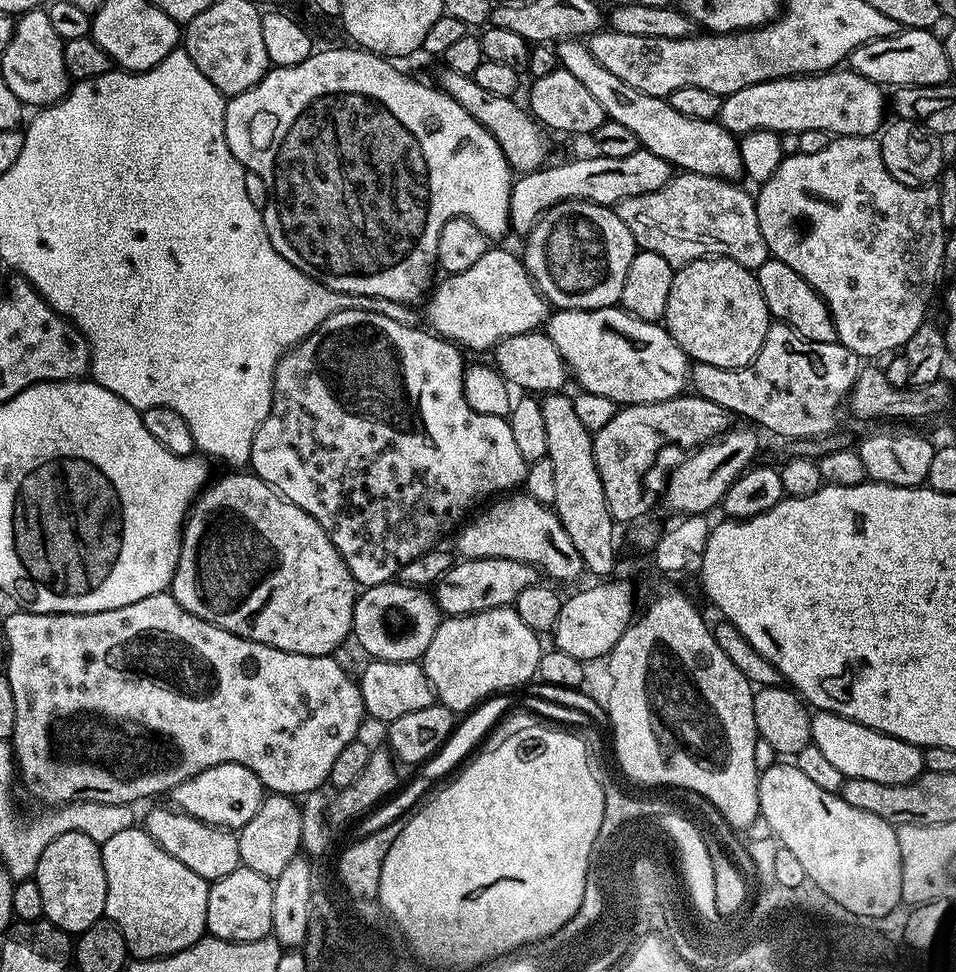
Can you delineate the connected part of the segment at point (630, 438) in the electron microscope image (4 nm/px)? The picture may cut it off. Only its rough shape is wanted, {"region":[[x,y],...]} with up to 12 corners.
{"region":[[695,394],[621,407],[592,437],[612,519],[639,521],[663,448],[733,427]]}

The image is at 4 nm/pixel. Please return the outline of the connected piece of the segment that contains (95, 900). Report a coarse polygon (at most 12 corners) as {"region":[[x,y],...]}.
{"region":[[84,832],[42,850],[43,919],[79,934],[101,923],[106,870]]}

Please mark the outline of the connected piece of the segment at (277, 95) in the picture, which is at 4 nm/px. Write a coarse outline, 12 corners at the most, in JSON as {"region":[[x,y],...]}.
{"region":[[359,46],[225,103],[274,250],[412,304],[510,228],[454,98]]}

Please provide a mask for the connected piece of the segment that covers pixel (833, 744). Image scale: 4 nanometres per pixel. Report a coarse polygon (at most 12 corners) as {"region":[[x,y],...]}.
{"region":[[833,712],[811,743],[845,778],[905,784],[924,749]]}

